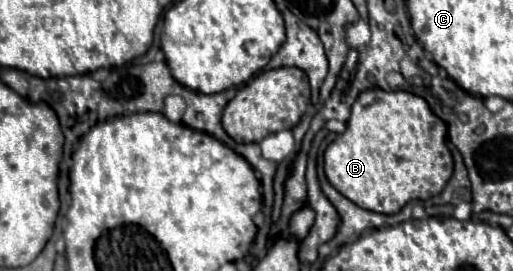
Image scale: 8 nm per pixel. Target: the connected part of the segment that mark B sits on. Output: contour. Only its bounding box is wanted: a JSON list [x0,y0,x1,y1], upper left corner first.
[323,91,453,215]

